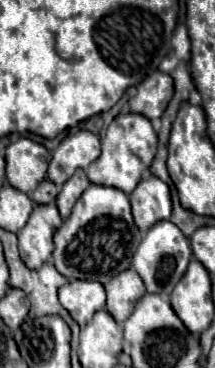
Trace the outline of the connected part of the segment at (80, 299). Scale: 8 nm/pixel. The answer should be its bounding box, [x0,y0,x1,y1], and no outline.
[59,280,105,326]

